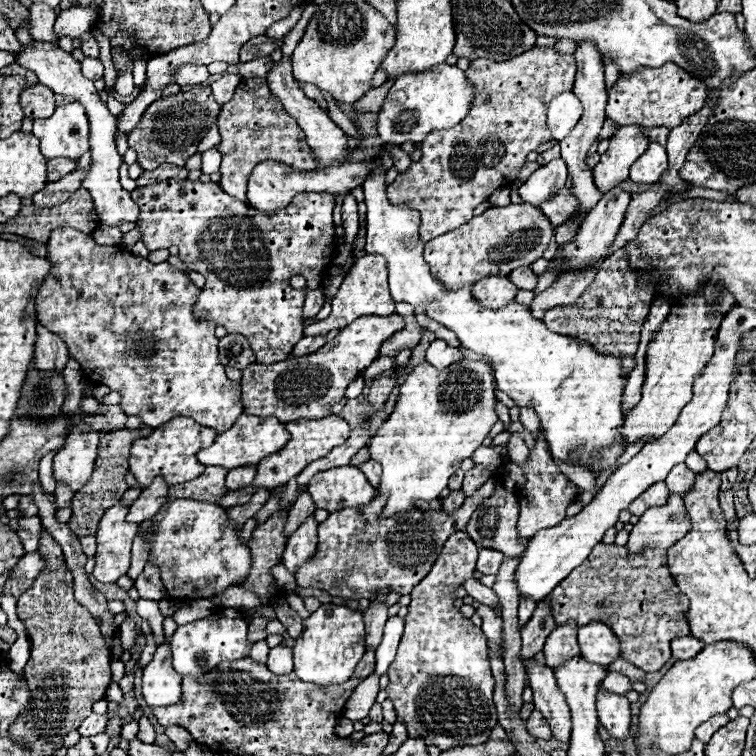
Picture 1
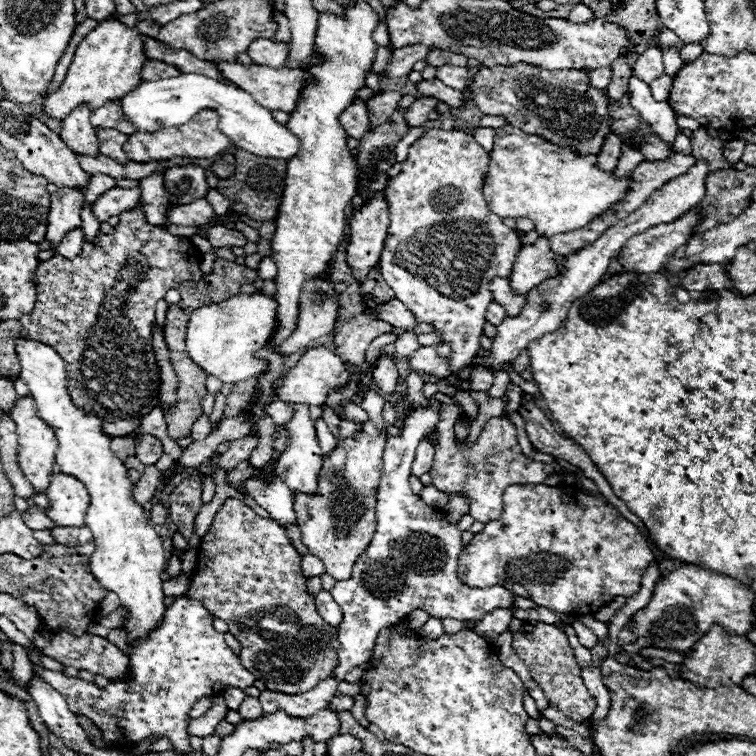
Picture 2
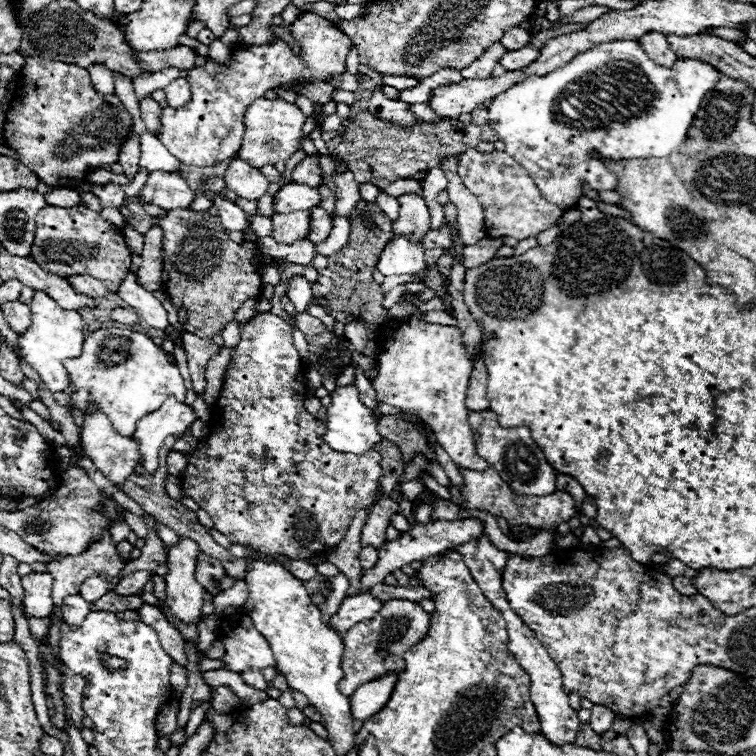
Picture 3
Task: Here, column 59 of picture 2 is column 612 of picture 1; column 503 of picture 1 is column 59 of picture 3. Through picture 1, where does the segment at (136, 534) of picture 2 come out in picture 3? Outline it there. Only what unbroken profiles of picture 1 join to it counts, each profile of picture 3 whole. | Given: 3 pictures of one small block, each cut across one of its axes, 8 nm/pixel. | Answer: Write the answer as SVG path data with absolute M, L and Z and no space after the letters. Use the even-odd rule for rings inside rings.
M34 290L34 298L30 302L30 312L32 312L32 324L30 330L20 334L20 352L26 358L26 362L40 374L42 382L52 390L60 392L68 388L68 372L64 370L62 362L66 358L76 358L82 352L82 342L84 342L84 330L82 330L82 320L78 312L66 312L62 310L48 294Z

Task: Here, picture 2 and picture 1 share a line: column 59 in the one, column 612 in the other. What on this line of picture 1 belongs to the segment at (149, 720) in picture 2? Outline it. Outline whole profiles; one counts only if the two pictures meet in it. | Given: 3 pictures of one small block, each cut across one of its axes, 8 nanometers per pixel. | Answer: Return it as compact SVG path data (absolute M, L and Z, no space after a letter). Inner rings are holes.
M608 672L608 676L604 678L602 686L606 690L614 690L616 694L626 694L628 690L632 690L632 684L630 684L630 678L626 678L624 674L618 674L618 672Z

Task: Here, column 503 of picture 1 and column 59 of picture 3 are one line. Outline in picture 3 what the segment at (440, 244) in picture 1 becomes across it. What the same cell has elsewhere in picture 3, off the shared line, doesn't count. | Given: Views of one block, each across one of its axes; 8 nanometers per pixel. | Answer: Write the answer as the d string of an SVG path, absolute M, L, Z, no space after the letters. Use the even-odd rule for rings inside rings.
M44 206L44 210L38 210L36 214L34 236L36 238L30 256L36 260L38 266L44 266L44 270L52 274L60 274L64 278L88 274L102 280L110 288L110 292L116 292L122 278L130 272L132 254L124 242L122 232L90 208Z

